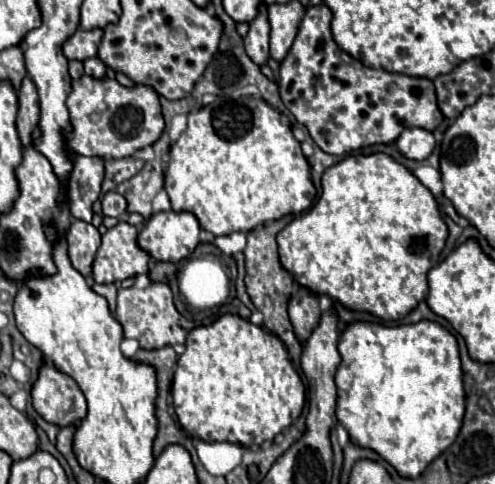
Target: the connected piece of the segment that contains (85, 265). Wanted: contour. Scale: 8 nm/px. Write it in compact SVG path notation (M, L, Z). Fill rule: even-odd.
M73 220L67 230L67 244L69 244L69 258L75 270L83 276L91 274L91 264L95 260L95 252L101 246L99 230L83 220Z

